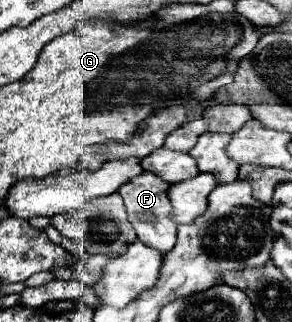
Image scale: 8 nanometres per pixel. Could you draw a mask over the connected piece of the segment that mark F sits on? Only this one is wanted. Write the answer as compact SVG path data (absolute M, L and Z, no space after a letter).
M143 172L143 174L127 180L123 184L123 188L117 190L121 194L121 198L125 200L127 218L133 224L137 238L143 244L153 246L159 252L169 252L175 246L175 236L177 236L177 224L169 216L171 202L167 200L167 190L169 190L169 184L163 182L157 174L149 174L149 172Z

